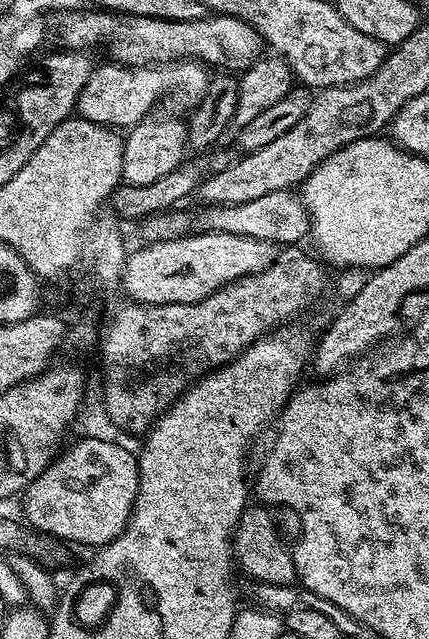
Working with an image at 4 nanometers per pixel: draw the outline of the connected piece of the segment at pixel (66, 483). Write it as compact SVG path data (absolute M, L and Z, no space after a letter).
M88 436L63 452L64 449L48 465L47 470L29 488L24 489L23 519L37 532L46 532L69 545L89 544L92 550L99 550L128 529L128 520L132 517L138 494L140 461L135 451L131 452L112 440L99 440L96 436Z

